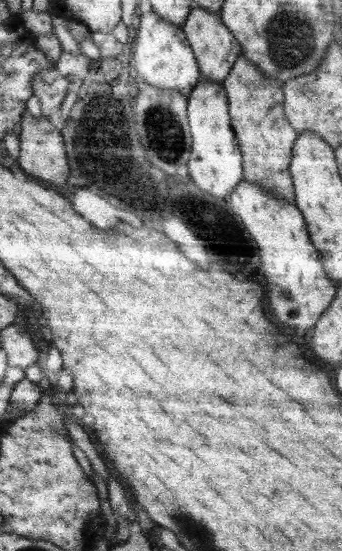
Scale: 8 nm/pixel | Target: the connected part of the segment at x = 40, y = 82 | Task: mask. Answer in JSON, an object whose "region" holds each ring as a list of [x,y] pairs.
{"region":[[[50,65],[38,72],[31,81],[34,95],[41,102],[42,114],[51,119],[52,114],[61,106],[69,86],[68,80]]]}

